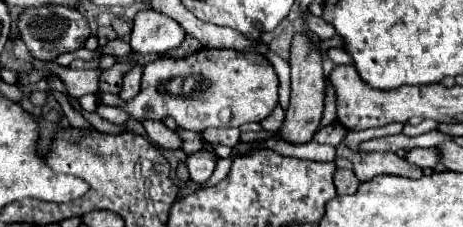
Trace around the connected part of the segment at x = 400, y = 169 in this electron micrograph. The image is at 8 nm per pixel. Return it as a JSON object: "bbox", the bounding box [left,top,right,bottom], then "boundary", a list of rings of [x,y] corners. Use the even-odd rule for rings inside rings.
{"bbox":[336,144,423,181],"boundary":[[[343,144],[336,146],[337,157],[349,159],[353,163],[353,171],[359,177],[359,181],[369,181],[377,175],[403,175],[403,177],[421,177],[423,171],[417,165],[405,163],[401,157],[395,153],[383,153],[383,151],[373,151],[373,153],[361,153],[361,151],[351,151]]]}

